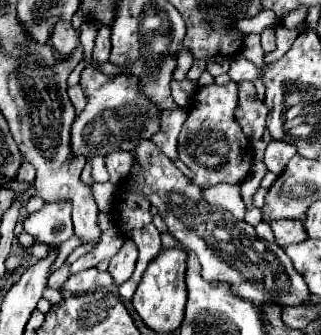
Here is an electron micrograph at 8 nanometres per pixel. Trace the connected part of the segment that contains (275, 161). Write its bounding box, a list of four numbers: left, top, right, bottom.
[265,141,297,175]

